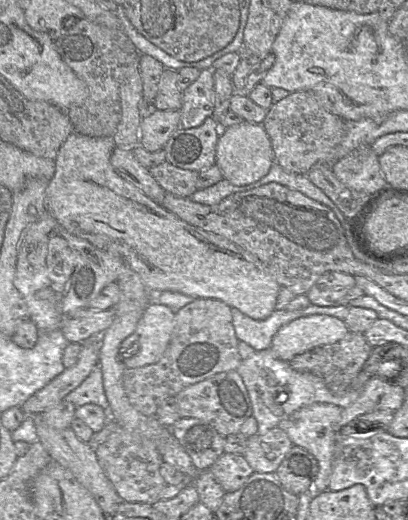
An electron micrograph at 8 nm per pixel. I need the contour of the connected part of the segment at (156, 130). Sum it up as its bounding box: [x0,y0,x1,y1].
[139,109,180,151]

